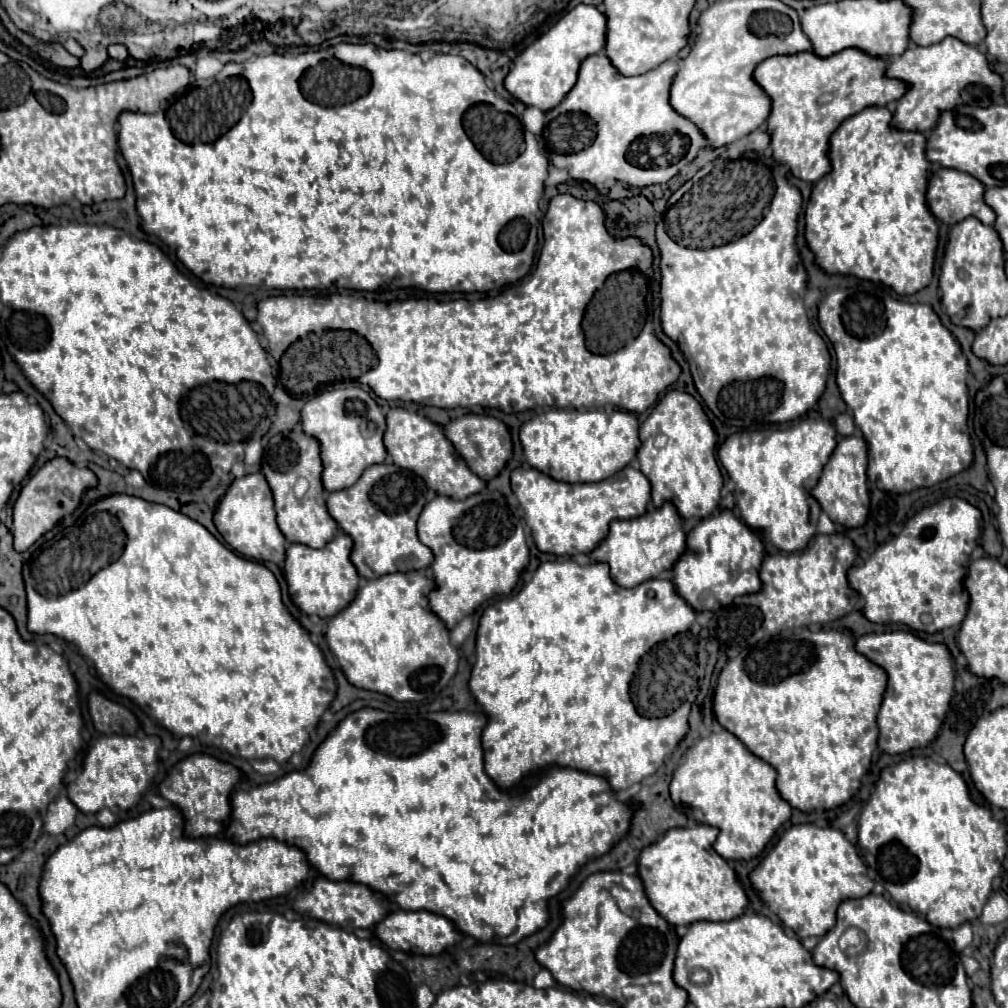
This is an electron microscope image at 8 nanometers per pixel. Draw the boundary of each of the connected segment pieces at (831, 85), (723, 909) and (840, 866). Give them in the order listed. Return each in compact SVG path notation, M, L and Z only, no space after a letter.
M855 48L841 50L829 58L819 58L813 52L799 52L795 56L771 56L763 60L755 68L753 78L771 100L771 114L765 128L771 136L771 158L787 166L795 178L809 184L823 178L831 170L827 158L829 136L839 124L869 106L889 106L905 94L907 86L887 78L883 70L885 60Z
M697 824L693 828L671 828L667 834L645 846L639 856L639 878L651 906L673 926L687 926L697 920L733 920L743 914L747 896L735 878L733 868L713 850L719 830Z
M811 824L789 828L749 874L749 882L761 902L781 920L781 924L785 924L787 930L797 934L799 940L823 936L835 926L835 912L843 900L863 898L873 890L863 860L857 856L855 846L845 840L843 832L815 828Z

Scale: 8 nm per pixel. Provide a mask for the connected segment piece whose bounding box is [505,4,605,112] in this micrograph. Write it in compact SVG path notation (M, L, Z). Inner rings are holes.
M579 4L515 58L515 64L505 78L505 88L525 106L549 112L559 106L575 86L581 62L591 54L599 54L603 46L605 16L595 6Z

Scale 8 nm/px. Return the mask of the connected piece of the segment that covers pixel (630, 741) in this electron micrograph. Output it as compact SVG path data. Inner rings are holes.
M558 557L555 561L541 564L531 581L515 596L501 598L491 606L487 606L477 628L477 640L475 640L477 660L471 668L469 690L487 716L487 728L483 730L483 750L485 750L485 772L489 774L489 778L501 790L513 790L515 786L523 784L527 776L539 774L551 766L559 766L559 768L577 768L581 772L603 776L609 780L613 790L627 790L629 786L639 784L643 782L643 778L655 774L657 768L663 764L665 754L669 754L689 730L687 724L689 708L693 696L699 692L699 680L705 674L705 662L707 662L707 654L701 648L699 632L701 626L695 622L693 608L687 606L687 602L675 594L675 586L669 580L649 580L635 588L621 588L609 578L607 564L593 562L587 566L579 566L571 557Z

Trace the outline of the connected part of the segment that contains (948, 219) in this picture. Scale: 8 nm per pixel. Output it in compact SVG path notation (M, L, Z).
M935 168L929 174L927 206L929 206L931 214L945 224L957 224L967 216L975 216L983 224L993 224L995 212L985 204L983 192L985 192L985 186L977 178L973 178L971 174L961 172L961 170L953 170L953 168Z

